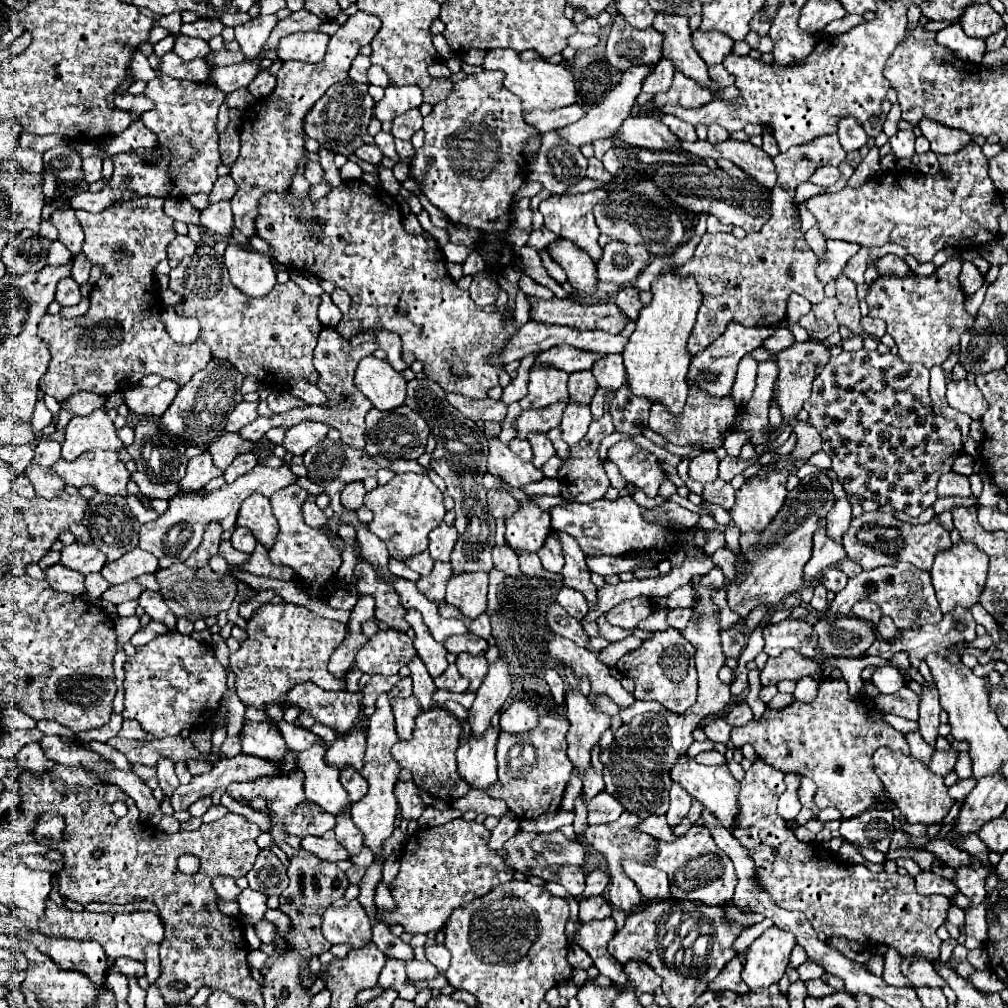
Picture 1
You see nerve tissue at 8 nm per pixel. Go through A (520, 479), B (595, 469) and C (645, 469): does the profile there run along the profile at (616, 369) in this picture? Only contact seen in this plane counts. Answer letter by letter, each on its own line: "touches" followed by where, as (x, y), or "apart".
A: apart
B: apart
C: apart

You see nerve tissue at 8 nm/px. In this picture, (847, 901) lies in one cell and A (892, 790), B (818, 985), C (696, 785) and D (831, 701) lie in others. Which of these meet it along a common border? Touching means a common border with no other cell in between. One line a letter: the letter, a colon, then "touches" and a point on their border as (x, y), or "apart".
A: apart
B: apart
C: touches (738, 808)
D: touches (771, 765)

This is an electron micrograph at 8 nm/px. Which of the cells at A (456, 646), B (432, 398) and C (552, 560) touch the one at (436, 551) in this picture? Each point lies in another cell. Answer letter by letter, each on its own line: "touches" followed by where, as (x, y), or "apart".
A: apart
B: touches (455, 542)
C: apart

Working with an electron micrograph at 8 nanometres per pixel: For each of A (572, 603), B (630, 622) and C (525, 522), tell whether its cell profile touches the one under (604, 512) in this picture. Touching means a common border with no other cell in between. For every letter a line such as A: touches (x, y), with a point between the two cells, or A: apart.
A: apart
B: apart
C: touches (550, 520)

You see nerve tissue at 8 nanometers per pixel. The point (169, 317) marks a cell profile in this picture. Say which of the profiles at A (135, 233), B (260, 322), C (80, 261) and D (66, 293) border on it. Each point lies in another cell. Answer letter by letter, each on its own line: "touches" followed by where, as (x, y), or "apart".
A: touches (170, 335)
B: touches (191, 317)
C: apart
D: apart

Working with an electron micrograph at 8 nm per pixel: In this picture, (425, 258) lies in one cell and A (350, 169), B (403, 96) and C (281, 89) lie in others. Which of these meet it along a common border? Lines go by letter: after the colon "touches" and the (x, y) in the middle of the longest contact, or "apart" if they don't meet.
A: touches (351, 180)
B: apart
C: touches (258, 201)

